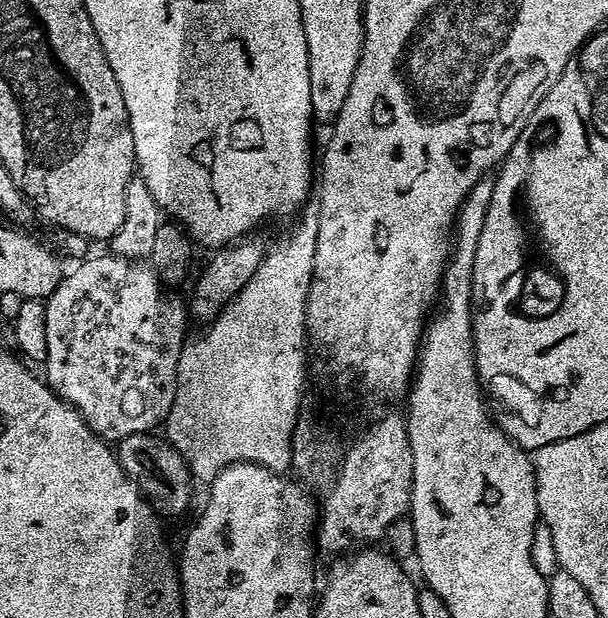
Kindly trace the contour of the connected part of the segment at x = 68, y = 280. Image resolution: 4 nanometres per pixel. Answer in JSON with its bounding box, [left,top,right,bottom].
[43,255,187,443]

